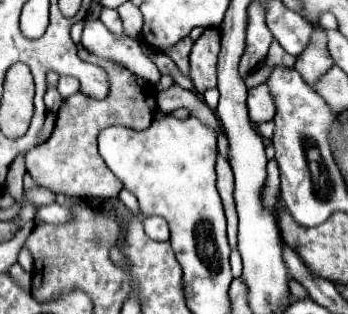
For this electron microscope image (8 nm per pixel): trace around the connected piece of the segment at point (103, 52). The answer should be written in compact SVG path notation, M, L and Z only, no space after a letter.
M88 21L82 31L82 47L92 51L96 57L114 61L134 71L138 77L158 83L158 67L142 53L142 43L130 37L118 37L106 29L102 21Z

